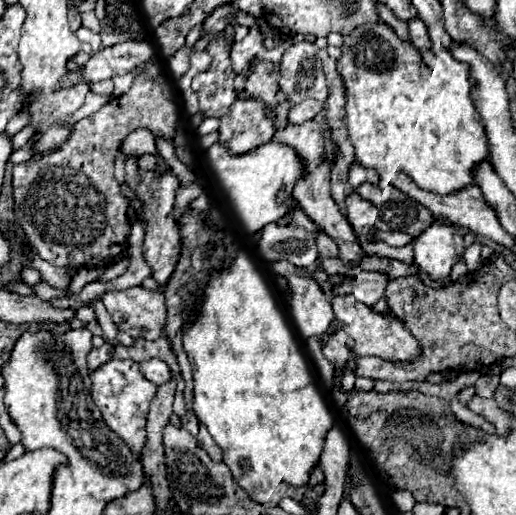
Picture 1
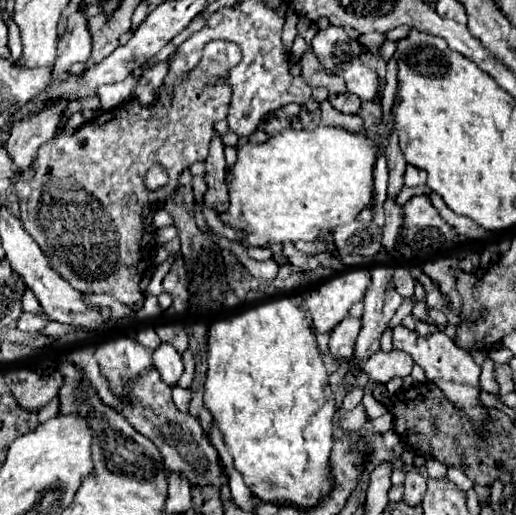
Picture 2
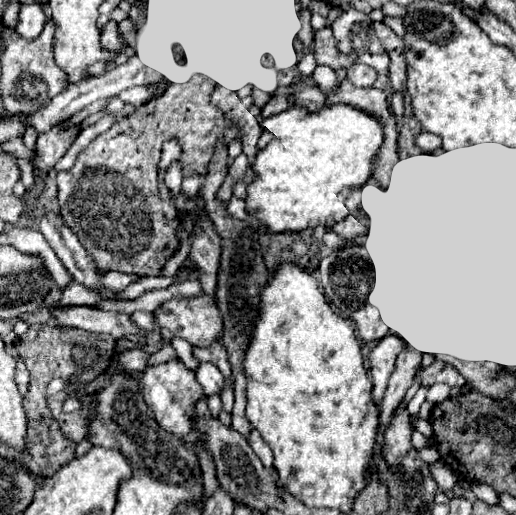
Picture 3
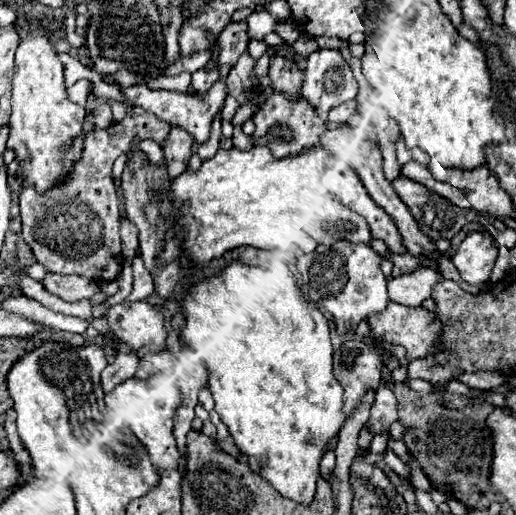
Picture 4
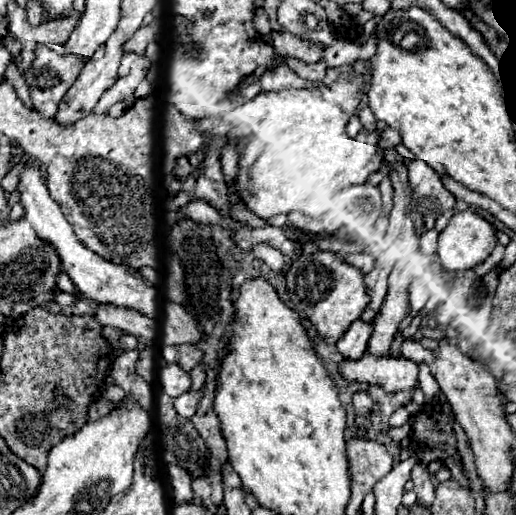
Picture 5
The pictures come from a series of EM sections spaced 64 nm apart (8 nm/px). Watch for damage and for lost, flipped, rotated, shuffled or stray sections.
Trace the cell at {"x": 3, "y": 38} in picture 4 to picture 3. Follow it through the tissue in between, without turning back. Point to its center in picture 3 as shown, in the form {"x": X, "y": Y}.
{"x": 30, "y": 79}

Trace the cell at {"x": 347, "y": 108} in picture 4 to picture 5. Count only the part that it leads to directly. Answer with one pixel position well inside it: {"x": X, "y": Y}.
{"x": 310, "y": 72}

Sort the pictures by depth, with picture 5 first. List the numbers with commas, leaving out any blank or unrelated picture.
5, 2, 3, 1, 4

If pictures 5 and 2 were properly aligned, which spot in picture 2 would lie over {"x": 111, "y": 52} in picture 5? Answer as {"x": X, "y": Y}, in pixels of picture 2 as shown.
{"x": 89, "y": 79}

